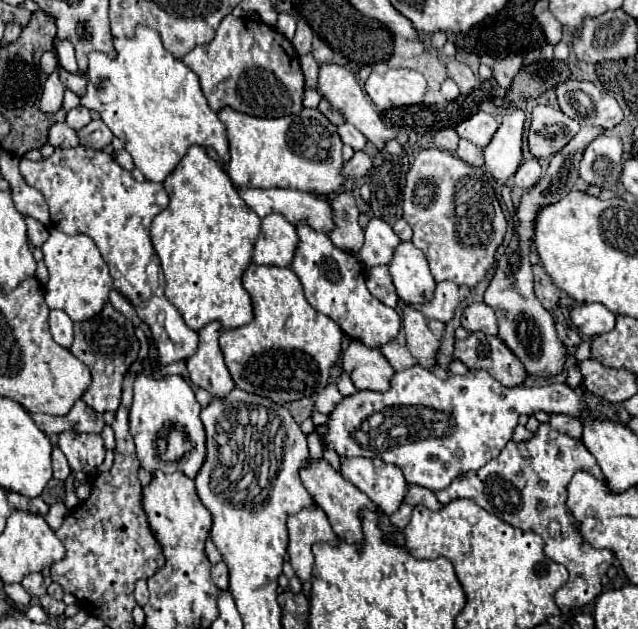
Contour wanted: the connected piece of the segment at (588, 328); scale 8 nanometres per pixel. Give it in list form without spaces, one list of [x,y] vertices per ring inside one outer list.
[[[582,304],[570,316],[572,324],[586,336],[606,334],[616,326],[616,316],[604,304]]]

